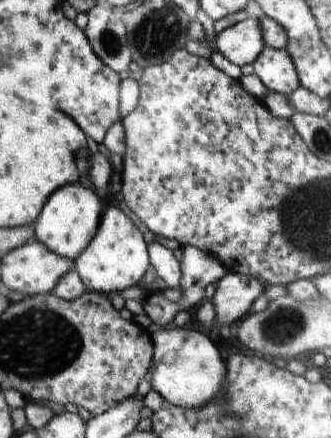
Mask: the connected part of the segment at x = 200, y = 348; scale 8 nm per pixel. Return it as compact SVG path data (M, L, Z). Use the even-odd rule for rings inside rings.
M173 326L161 327L161 330L152 332L155 344L155 356L152 357L152 369L150 383L151 389L155 389L166 403L181 408L196 409L202 408L203 405L210 404L210 397L214 395L214 391L218 389L220 381L222 381L222 373L224 373L224 365L218 357L218 351L214 349L214 345L208 341L206 335L202 335L200 331L192 331L192 329L177 328Z

